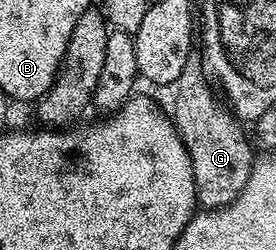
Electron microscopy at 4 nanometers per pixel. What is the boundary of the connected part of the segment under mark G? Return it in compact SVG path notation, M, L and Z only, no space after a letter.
M215 91L202 96L202 100L196 100L195 106L186 102L173 103L171 107L171 119L186 149L187 163L192 166L199 207L204 210L226 207L250 178L254 151L244 137L245 125L221 103Z

